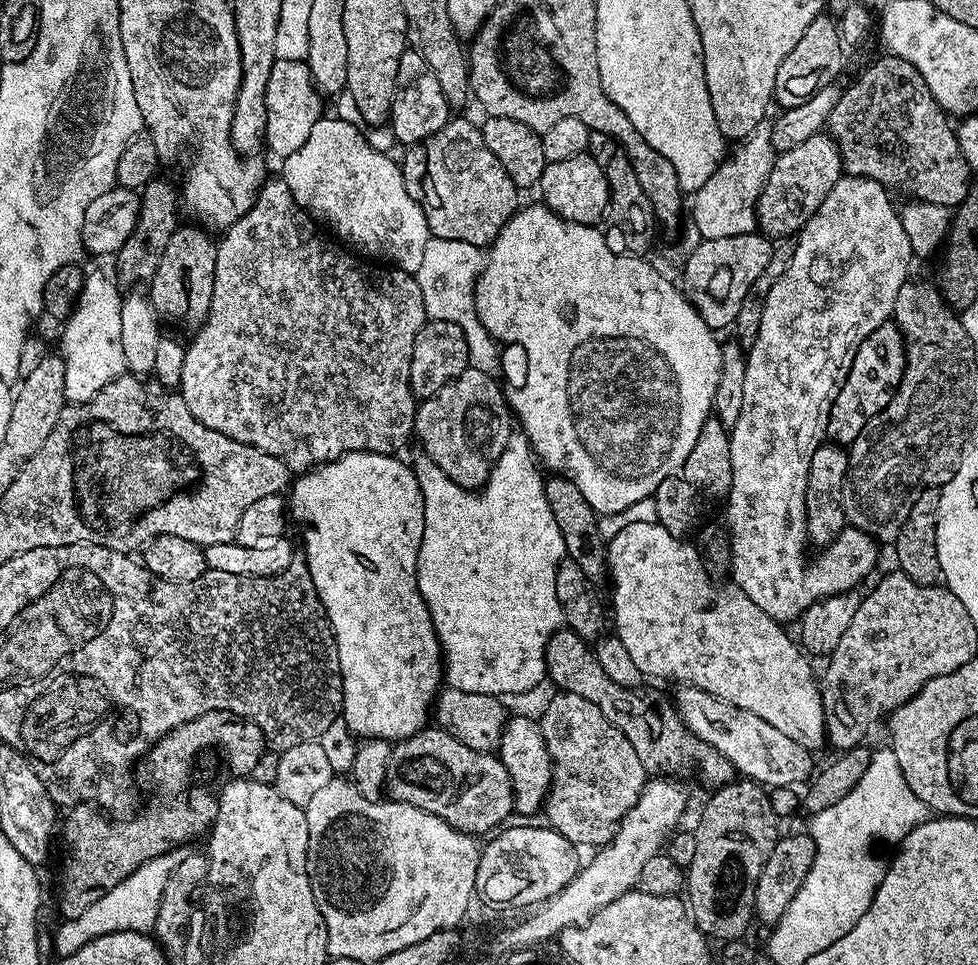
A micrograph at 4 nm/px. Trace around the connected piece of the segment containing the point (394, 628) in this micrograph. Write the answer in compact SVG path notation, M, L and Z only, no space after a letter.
M346 452L336 460L330 461L329 464L321 464L297 475L291 481L290 491L286 496L286 508L290 513L291 523L293 520L304 531L304 553L302 556L310 570L314 590L318 590L318 598L322 602L324 614L328 618L328 627L331 628L332 634L336 638L340 673L344 679L342 717L348 723L349 730L357 737L389 742L409 739L416 732L425 729L436 703L436 697L442 688L440 639L436 637L434 622L430 618L430 610L426 606L424 595L418 590L418 582L416 581L418 554L424 533L424 499L422 498L422 490L418 486L418 478L413 465L411 463L403 464L399 460L400 458L396 454L387 456L377 452Z

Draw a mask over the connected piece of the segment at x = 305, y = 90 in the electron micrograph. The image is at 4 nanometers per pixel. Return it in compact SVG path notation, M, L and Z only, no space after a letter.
M274 60L265 92L266 120L263 143L277 156L277 161L283 162L290 158L290 154L294 154L294 150L298 150L298 146L306 142L312 127L322 118L320 99L321 93L304 60Z

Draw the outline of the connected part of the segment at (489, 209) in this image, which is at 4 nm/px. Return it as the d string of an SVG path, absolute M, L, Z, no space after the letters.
M449 119L442 130L405 152L408 153L402 159L402 171L406 190L422 206L429 233L435 239L491 245L505 222L518 211L517 186L510 174L502 170L502 162L490 154L475 123Z

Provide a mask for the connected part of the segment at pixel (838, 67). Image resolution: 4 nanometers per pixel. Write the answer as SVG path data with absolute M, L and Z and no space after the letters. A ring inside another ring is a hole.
M821 14L806 26L806 34L798 38L798 46L786 54L782 66L778 66L774 100L780 103L781 109L793 108L810 99L820 88L833 83L836 75L844 68L846 48L841 43L840 29L831 15ZM832 19L832 20L831 20Z

